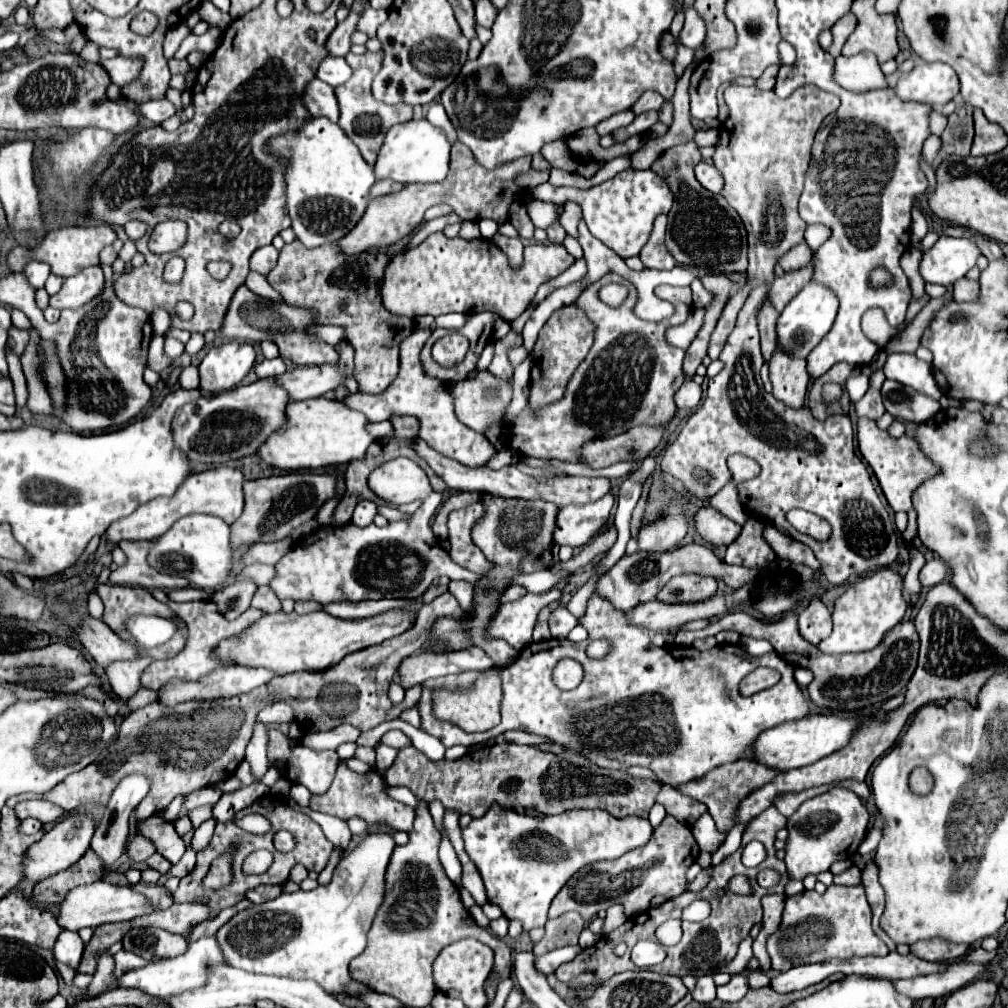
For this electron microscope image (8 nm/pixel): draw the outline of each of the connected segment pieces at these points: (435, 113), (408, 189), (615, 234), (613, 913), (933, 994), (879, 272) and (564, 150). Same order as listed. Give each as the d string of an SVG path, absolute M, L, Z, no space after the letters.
M433 102L433 104L431 104L431 108L429 108L429 112L427 112L427 120L429 120L433 126L445 130L445 136L449 138L449 144L455 144L455 142L457 142L455 128L453 128L453 124L449 122L449 118L447 118L447 114L445 114L445 110L443 110L443 106L441 106L439 102Z
M457 142L451 148L449 158L449 174L443 182L435 184L407 184L401 192L371 200L361 222L341 240L337 240L337 246L343 254L361 254L361 252L373 252L379 248L387 248L407 234L413 232L415 226L423 222L423 214L427 208L435 204L449 204L455 214L459 214L463 220L479 220L479 218L491 218L497 224L507 222L509 206L515 200L525 198L525 190L515 184L515 176L525 172L531 166L531 158L519 158L513 162L507 162L505 166L499 166L497 170L485 170L475 158L469 148L465 148L461 142Z
M623 170L607 182L601 182L589 190L573 187L553 187L549 182L540 184L532 190L535 199L543 201L574 201L580 205L583 218L589 226L589 232L599 238L605 246L609 246L621 258L637 256L639 250L647 244L653 220L659 214L667 214L673 204L673 194L669 184L649 170Z
M613 906L607 910L607 918L603 924L603 934L613 932L617 926L621 926L627 920L627 916L623 914L623 906Z
M949 962L947 972L943 974L927 974L927 976L915 976L905 980L895 980L893 986L899 994L905 994L913 1000L921 998L939 998L947 996L965 984L973 982L979 972L983 972L987 964L973 964L973 962Z
M877 266L877 268L871 272L871 286L873 286L873 288L891 286L891 282L893 282L893 276L891 276L883 266Z
M565 138L549 142L543 150L543 156L549 164L553 164L553 168L561 168L561 170L569 170L575 172L579 162L573 162L573 158L569 158L569 148L565 146Z

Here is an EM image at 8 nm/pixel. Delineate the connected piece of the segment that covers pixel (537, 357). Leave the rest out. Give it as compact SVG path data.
M575 304L565 306L557 310L541 328L539 338L531 350L531 382L529 382L529 406L533 412L537 412L541 406L557 402L569 378L577 370L577 366L585 360L591 344L593 344L593 322L585 318L585 312L579 310Z

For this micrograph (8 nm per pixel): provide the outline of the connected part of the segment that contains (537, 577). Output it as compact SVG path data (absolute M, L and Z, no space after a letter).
M543 570L543 572L533 572L533 574L519 574L519 578L513 580L513 584L519 584L523 588L527 588L529 592L545 592L549 590L553 584L557 584L563 576L567 576L567 572L559 572L553 574L551 570Z

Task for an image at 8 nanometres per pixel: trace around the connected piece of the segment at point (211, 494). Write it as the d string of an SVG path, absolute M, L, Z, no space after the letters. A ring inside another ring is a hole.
M217 466L205 472L191 474L189 478L185 478L183 486L179 486L177 494L169 498L153 498L145 506L139 506L127 518L113 522L109 530L105 532L107 542L117 546L121 540L155 540L157 536L165 534L167 528L171 528L171 524L177 522L177 518L183 518L195 512L213 514L213 516L223 518L227 524L233 524L243 512L243 488L241 486L243 486L243 474L241 470L233 466Z

